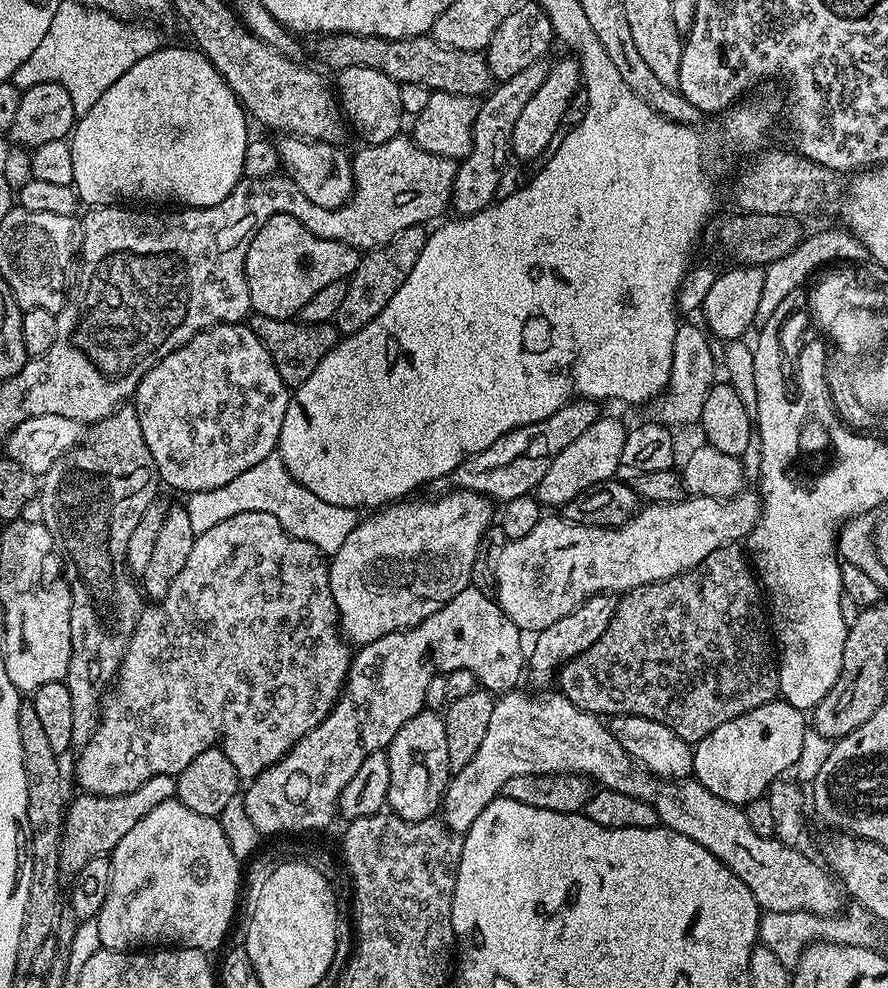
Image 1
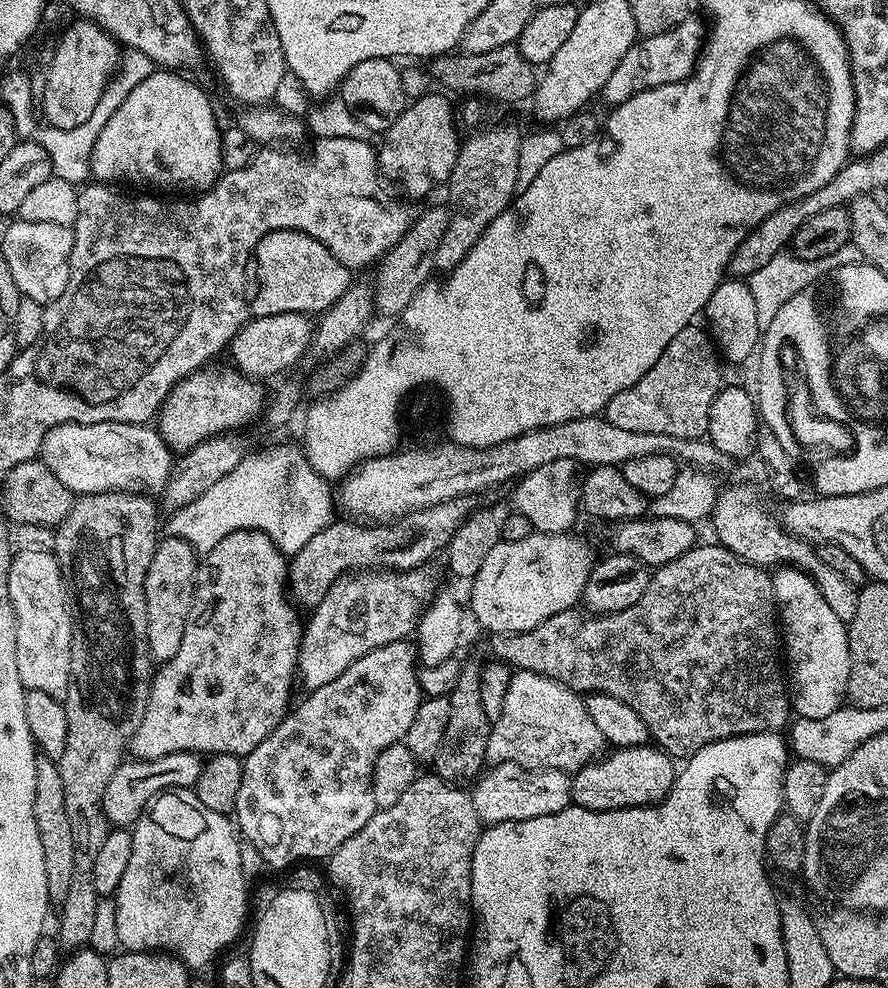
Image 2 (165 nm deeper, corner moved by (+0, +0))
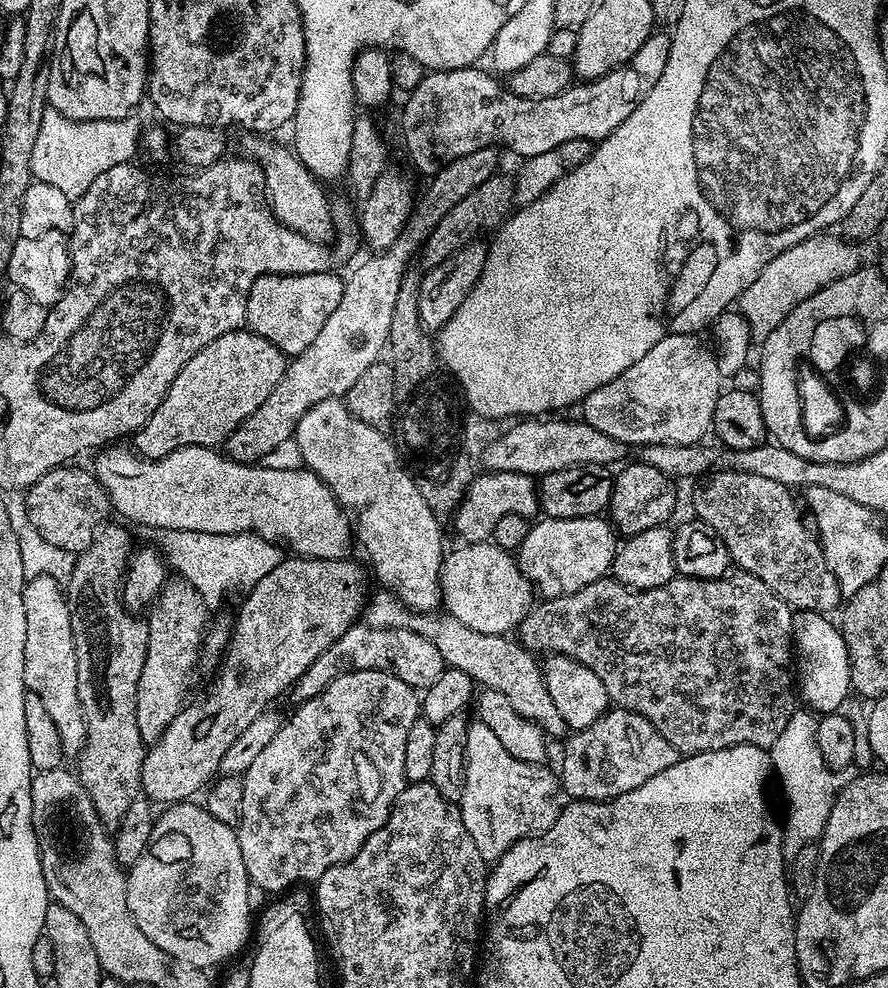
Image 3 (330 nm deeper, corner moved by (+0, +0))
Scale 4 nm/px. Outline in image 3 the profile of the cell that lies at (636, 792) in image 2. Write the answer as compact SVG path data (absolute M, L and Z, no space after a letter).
M613 707L600 716L598 722L573 731L571 735L564 748L564 757L560 760L558 780L572 800L613 800L630 790L638 790L642 782L650 782L656 774L672 771L674 762L682 758L680 751L670 746L670 742L654 730L649 720L637 712L627 712L625 708Z

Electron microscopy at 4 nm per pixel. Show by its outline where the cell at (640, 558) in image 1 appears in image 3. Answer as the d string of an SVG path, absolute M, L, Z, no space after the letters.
M464 544L447 553L440 571L440 599L447 615L458 618L462 626L478 630L478 634L508 636L519 629L526 614L534 607L532 583L522 574L517 557L498 545Z

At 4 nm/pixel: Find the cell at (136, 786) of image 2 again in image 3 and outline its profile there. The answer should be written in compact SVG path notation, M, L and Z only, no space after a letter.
M293 555L280 561L260 582L246 592L236 616L236 628L231 633L226 655L223 657L224 669L216 676L212 689L205 700L197 704L189 703L166 726L166 730L144 753L140 791L153 805L171 806L191 801L195 792L203 793L217 779L220 763L226 750L258 718L269 711L271 700L287 693L292 685L310 670L310 662L322 654L346 630L361 619L366 597L370 588L364 585L364 576L351 564L351 559L315 560L309 556Z

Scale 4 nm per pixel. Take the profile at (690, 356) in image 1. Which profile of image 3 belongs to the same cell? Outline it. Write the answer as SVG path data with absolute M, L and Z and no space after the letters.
M674 334L664 336L646 358L634 362L630 370L618 374L614 382L608 382L591 394L582 402L584 408L583 423L594 426L602 434L614 438L625 446L647 446L649 444L681 444L696 446L701 443L704 435L712 432L714 406L718 402L722 391L722 377L718 370L716 353L700 341L696 334Z

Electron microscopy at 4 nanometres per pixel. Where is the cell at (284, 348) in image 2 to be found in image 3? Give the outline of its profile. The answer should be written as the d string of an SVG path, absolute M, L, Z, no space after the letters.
M237 330L222 334L222 338L214 338L214 342L202 346L202 350L198 350L198 354L194 354L194 358L190 358L182 370L178 370L178 378L174 378L170 390L166 390L166 398L162 398L158 410L154 410L144 427L134 434L135 451L147 460L157 460L186 446L216 448L223 445L229 434L243 420L250 418L250 414L254 414L254 410L258 410L266 398L270 398L270 390L278 386L285 367L284 353L256 332Z

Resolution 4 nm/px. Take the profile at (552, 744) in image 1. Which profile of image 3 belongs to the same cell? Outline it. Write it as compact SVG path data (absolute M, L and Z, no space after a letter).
M373 591L367 597L362 613L363 623L371 628L409 628L414 630L414 634L422 634L422 638L438 646L438 654L442 654L445 665L470 674L470 678L485 689L506 694L514 710L544 729L549 737L555 738L560 731L565 731L562 714L558 714L558 706L554 706L554 698L550 698L550 690L546 690L541 661L523 644L508 636L478 634L478 630L462 626L458 618L447 614L411 612L392 592L379 591Z

